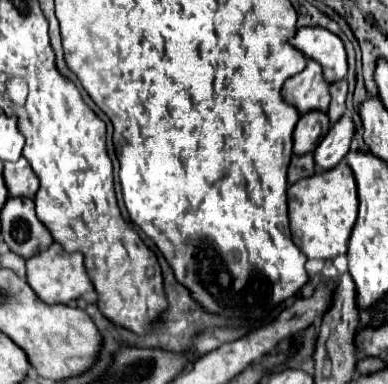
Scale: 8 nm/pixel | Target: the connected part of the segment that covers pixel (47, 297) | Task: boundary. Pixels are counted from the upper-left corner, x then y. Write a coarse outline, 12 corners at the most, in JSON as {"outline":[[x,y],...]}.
{"outline":[[57,242],[27,260],[27,282],[47,304],[95,290],[79,252]]}

